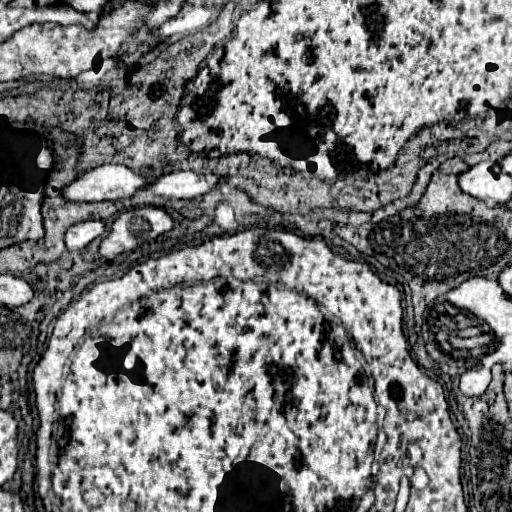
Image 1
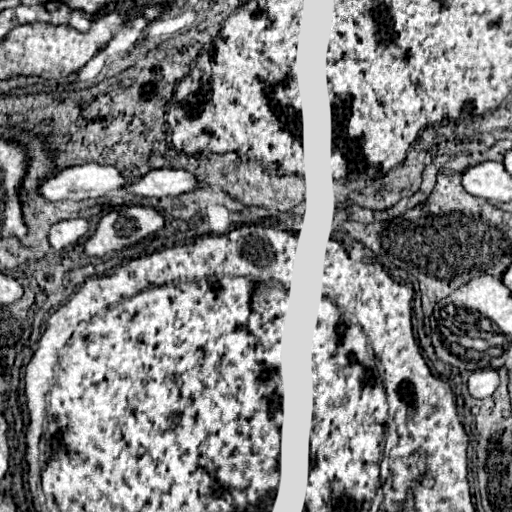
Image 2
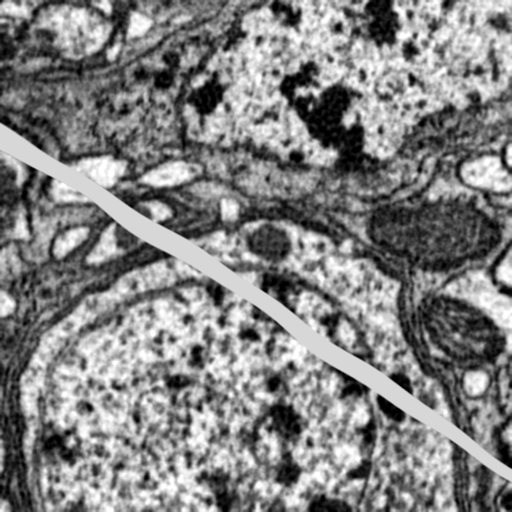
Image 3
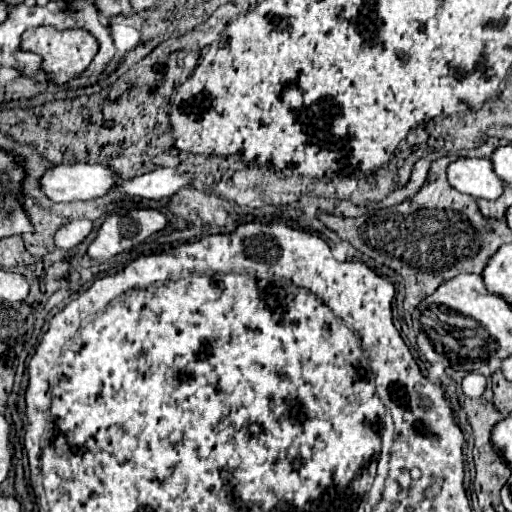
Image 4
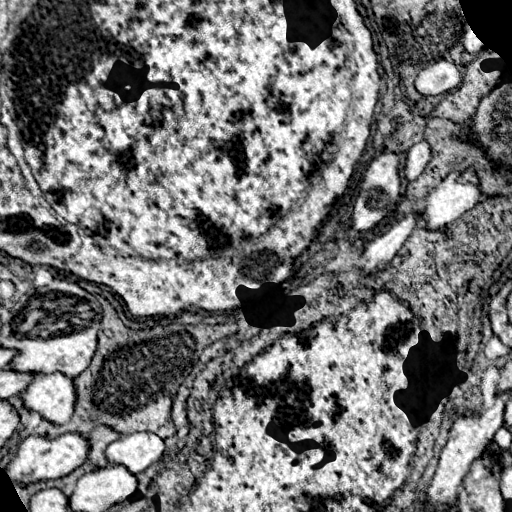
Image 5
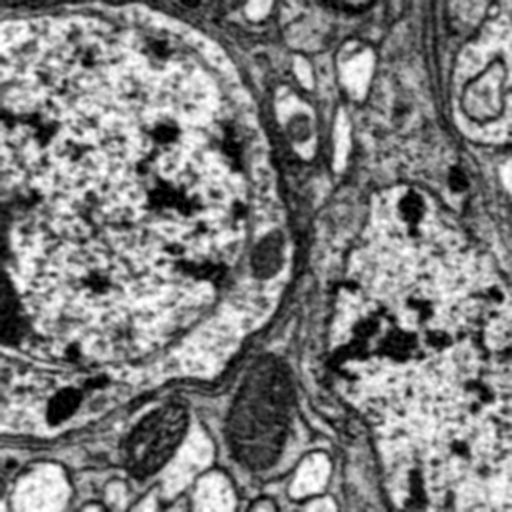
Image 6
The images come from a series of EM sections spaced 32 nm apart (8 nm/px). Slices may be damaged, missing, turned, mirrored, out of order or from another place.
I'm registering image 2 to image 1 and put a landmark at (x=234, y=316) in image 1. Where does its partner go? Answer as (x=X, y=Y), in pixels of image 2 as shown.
(x=224, y=315)

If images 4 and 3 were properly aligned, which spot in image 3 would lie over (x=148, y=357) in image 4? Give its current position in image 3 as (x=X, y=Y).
(x=139, y=366)

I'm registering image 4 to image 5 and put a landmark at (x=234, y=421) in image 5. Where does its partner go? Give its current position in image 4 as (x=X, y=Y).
(x=375, y=140)

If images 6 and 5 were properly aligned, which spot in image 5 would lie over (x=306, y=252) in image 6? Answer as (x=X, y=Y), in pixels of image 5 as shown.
(x=294, y=288)

